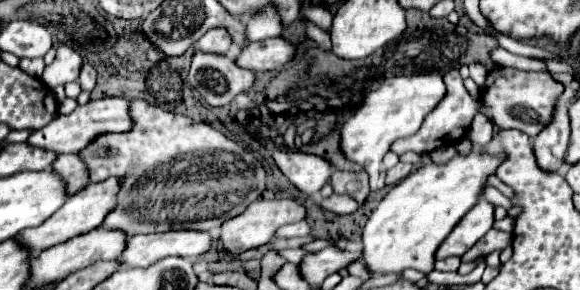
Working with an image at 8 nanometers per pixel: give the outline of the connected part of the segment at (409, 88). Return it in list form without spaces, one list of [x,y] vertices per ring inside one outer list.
[[[400,75],[382,83],[378,91],[370,91],[366,95],[364,103],[340,129],[340,151],[346,159],[364,167],[364,171],[370,175],[370,181],[376,183],[382,157],[390,151],[390,145],[396,139],[414,135],[420,129],[424,117],[440,103],[444,93],[446,87],[442,75]]]

